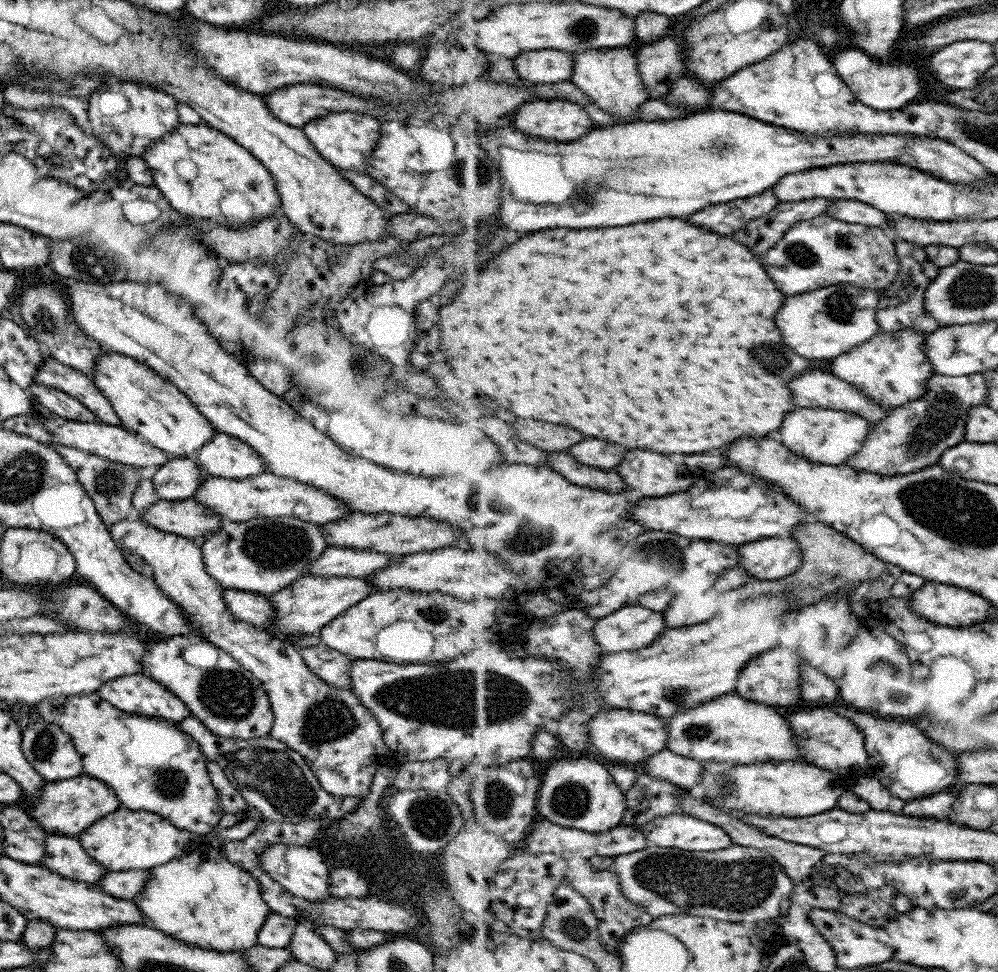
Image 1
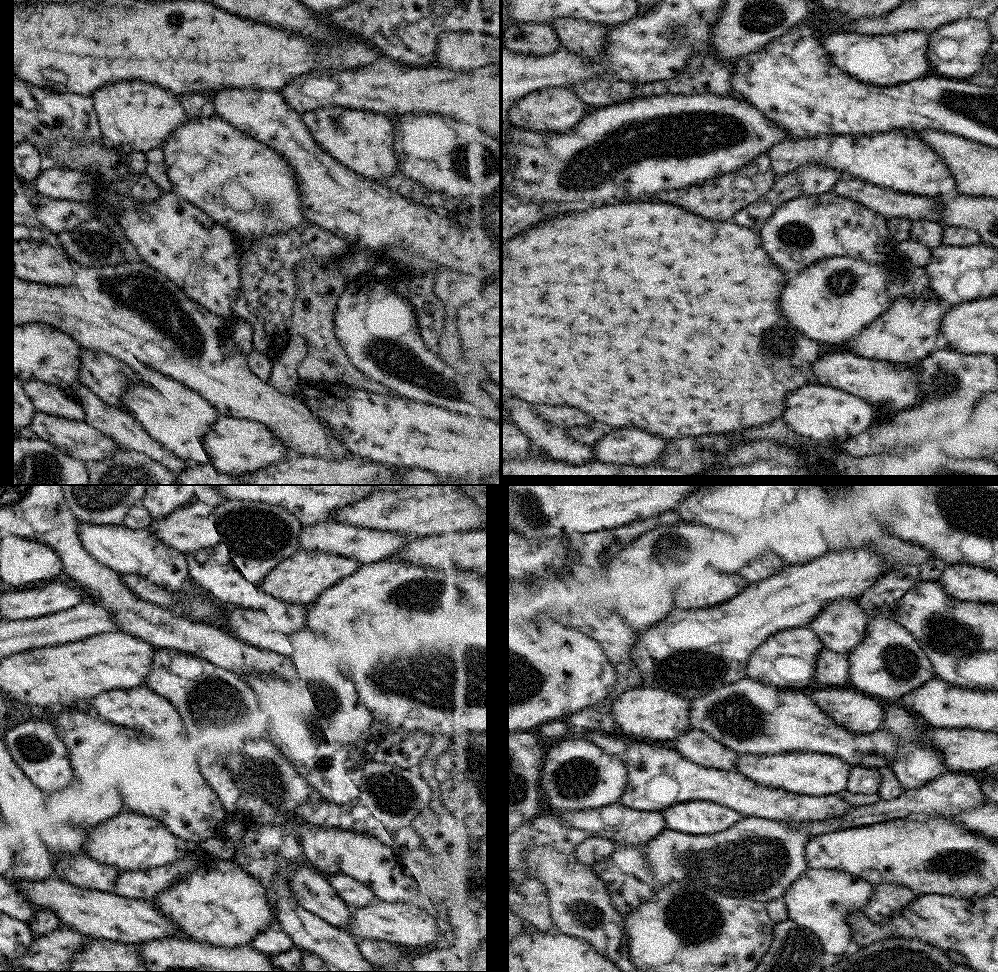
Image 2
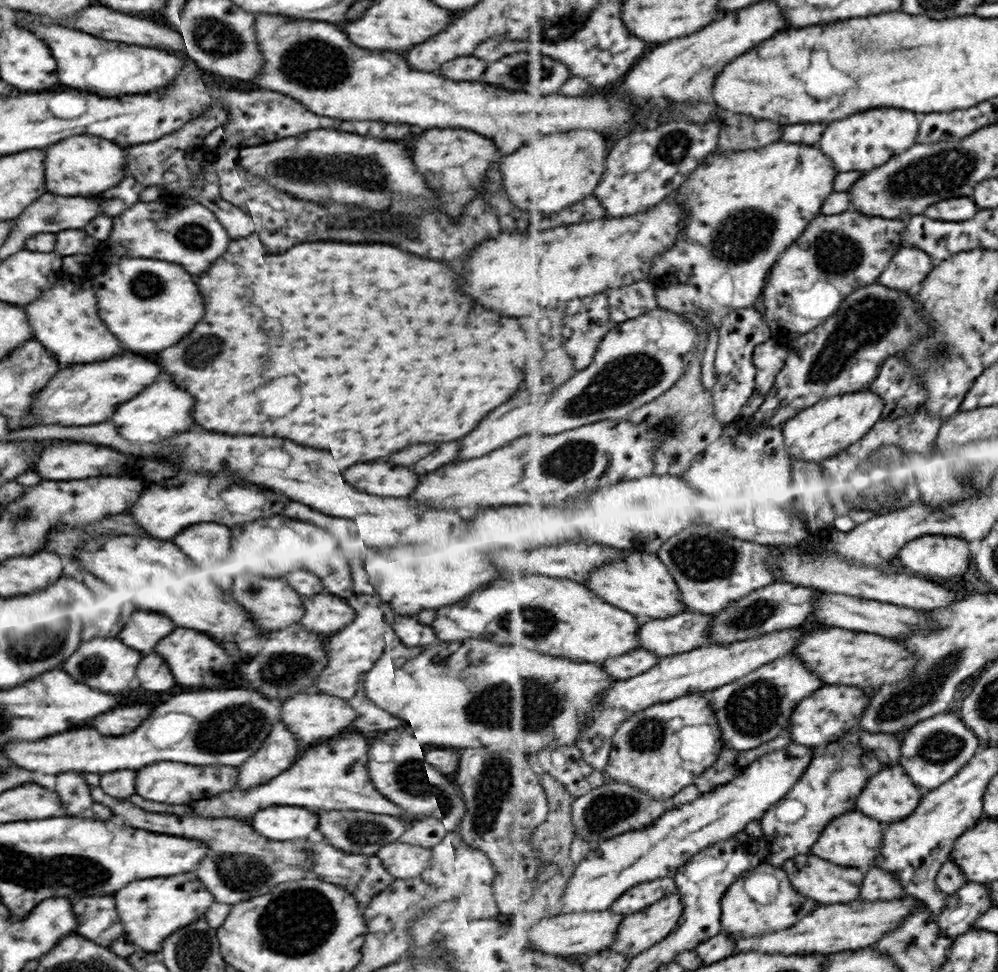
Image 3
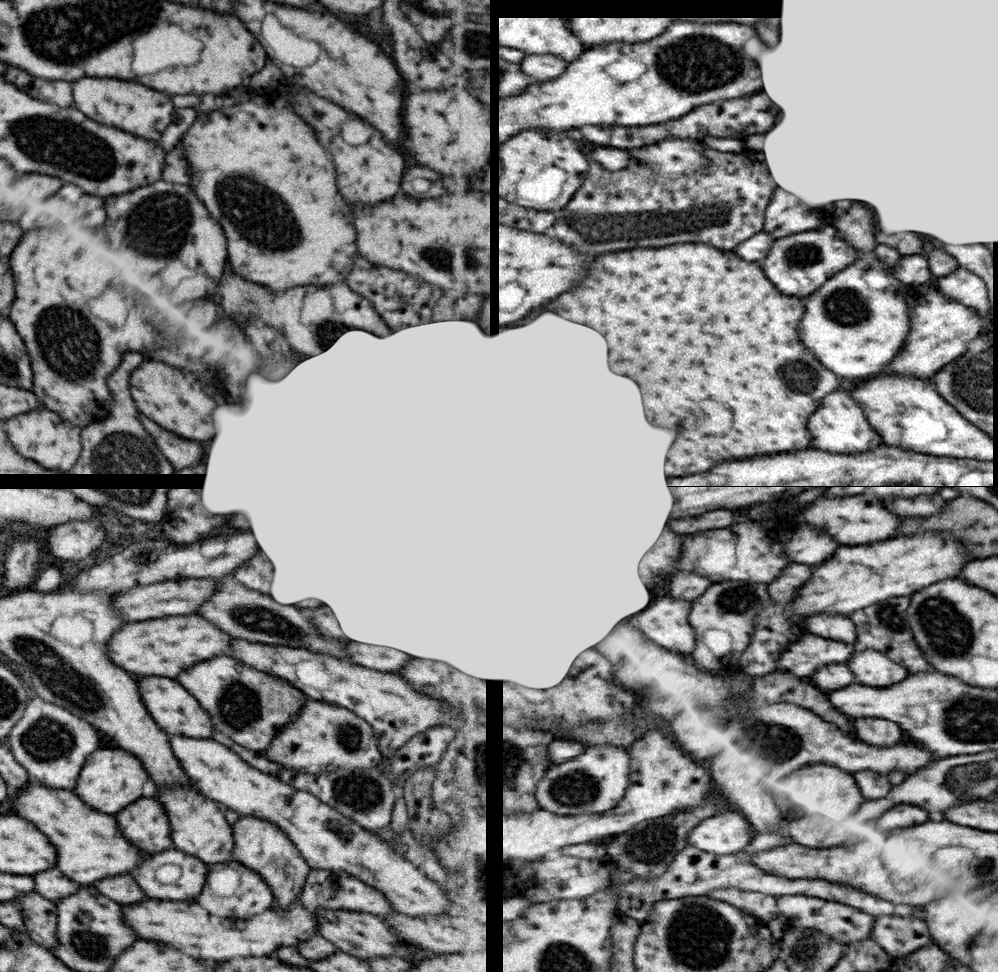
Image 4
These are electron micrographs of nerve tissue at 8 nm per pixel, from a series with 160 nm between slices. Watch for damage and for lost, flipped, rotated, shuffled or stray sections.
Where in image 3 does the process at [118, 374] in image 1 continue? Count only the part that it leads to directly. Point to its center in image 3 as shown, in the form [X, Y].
[815, 434]

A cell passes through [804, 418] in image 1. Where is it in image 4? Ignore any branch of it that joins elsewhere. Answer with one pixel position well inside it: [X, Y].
[841, 427]

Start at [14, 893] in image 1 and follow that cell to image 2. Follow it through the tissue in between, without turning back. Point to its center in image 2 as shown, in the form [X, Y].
[102, 915]

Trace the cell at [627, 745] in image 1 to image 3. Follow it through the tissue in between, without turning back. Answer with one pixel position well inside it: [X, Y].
[317, 718]

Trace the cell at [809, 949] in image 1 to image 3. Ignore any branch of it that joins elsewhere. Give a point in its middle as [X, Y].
[149, 910]

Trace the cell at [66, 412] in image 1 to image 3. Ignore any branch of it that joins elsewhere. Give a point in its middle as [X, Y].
[996, 382]

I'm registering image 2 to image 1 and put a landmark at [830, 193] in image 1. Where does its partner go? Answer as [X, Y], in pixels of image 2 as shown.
[825, 174]

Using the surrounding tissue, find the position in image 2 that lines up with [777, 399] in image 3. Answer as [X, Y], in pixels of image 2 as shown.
[232, 376]

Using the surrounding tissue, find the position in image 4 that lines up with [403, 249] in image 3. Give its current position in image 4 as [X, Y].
[593, 251]

